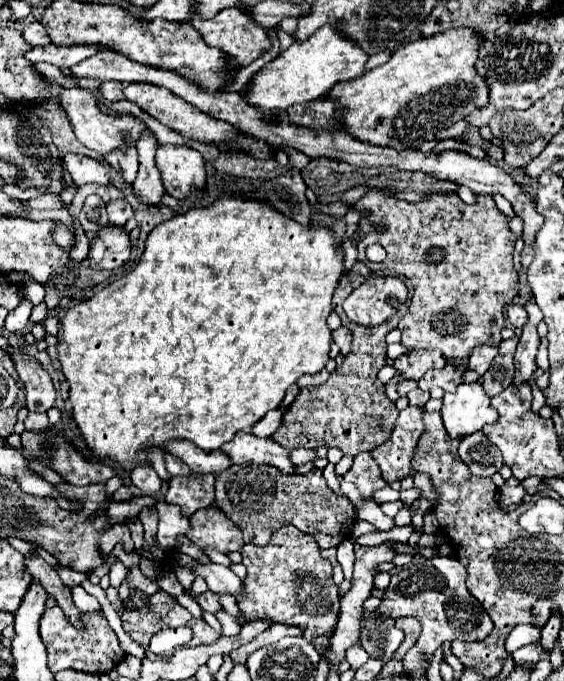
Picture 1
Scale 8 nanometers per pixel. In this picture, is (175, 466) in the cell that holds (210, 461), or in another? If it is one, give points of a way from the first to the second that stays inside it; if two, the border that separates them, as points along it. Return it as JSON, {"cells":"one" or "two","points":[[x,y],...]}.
{"cells":"two","points":[[167,452],[180,458],[194,473]]}

